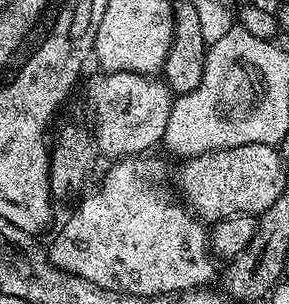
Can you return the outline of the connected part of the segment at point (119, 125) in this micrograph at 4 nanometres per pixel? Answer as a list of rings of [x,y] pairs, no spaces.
[[[113,71],[111,73],[97,74],[88,93],[88,103],[96,114],[96,133],[94,131],[94,146],[101,156],[104,155],[108,161],[117,159],[130,159],[143,156],[151,147],[161,146],[164,134],[166,133],[166,120],[170,117],[172,90],[160,77],[149,77],[138,75],[129,71]]]

